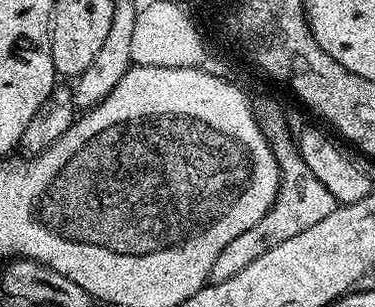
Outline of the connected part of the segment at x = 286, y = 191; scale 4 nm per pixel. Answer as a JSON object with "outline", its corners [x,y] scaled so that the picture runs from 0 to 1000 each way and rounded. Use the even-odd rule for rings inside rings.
{"outline":[[[704,326],[696,339],[680,342],[677,362],[693,394],[693,420],[704,427],[704,443],[715,456],[715,472],[731,489],[731,515],[747,531],[747,616],[720,684],[699,710],[699,723],[635,762],[635,775],[624,775],[592,811],[592,827],[581,827],[571,866],[560,866],[555,896],[560,925],[603,919],[611,906],[624,906],[624,893],[656,879],[667,853],[699,840],[709,814],[731,814],[731,801],[763,788],[763,775],[787,775],[792,762],[805,762],[805,749],[827,749],[827,736],[859,723],[869,697],[880,697],[901,674],[891,632],[837,573],[827,541],[805,528],[805,502],[789,472],[784,430],[768,420],[768,391],[757,381],[755,358],[731,329]]]}

